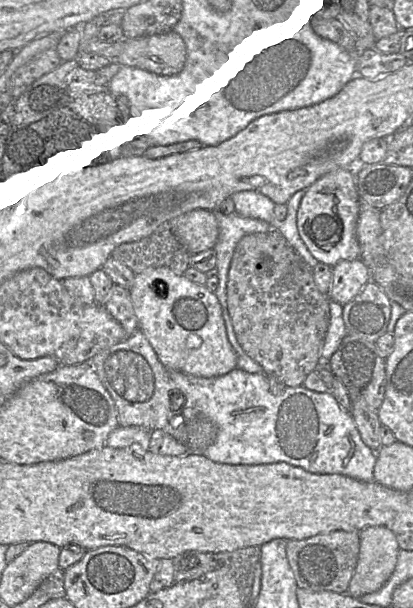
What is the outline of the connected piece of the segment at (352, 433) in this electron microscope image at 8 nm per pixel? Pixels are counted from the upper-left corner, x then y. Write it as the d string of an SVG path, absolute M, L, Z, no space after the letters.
M216 209L213 212L216 217L218 226L219 226L218 239L217 239L215 246L213 247L213 250L214 250L215 256L216 256L216 267L215 267L216 271L217 271L216 276L218 277L218 286L217 286L216 290L214 291L214 294L217 297L219 304L221 306L222 317L223 317L225 328L226 328L227 338L237 355L237 366L235 369L228 372L227 374L224 374L224 375L218 376L218 377L213 377L213 378L195 377L195 376L188 375L188 374L185 374L180 371L168 370L168 375L171 379L171 381L173 382L174 387L176 388L176 390L180 391L183 394L184 399L185 399L184 404L183 404L182 413L181 413L181 416L183 417L183 419L185 419L185 421L186 421L186 420L192 419L194 417L197 417L197 416L202 416L202 417L206 417L206 418L210 419L217 427L217 436L215 438L215 441L202 453L202 455L215 463L223 463L223 464L230 464L230 465L259 465L259 464L272 464L272 463L277 463L277 462L285 462L292 466L300 467L300 468L302 468L310 473L314 473L314 474L341 474L341 475L345 475L345 476L354 478L354 479L362 481L362 482L374 481L374 466L376 463L377 451L372 450L370 447L368 447L363 442L363 440L361 439L361 436L358 432L358 429L356 427L356 424L353 420L351 412L348 412L348 411L345 411L344 409L342 409L341 406L336 401L336 399L334 398L334 396L329 391L324 392L324 393L315 392L315 391L305 388L302 385L297 386L297 387L286 387L280 396L273 396L269 392L269 383L267 380L267 375L265 375L262 372L261 366L258 363L256 363L254 360L252 360L243 351L240 344L238 343L235 332L234 332L233 324L232 324L232 321L229 316L228 309L227 309L226 285L227 285L227 278L228 278L230 262L231 262L235 247L243 236L245 236L247 234L266 232L266 231L269 231L271 229L271 227L264 220L244 217L235 212L228 214L228 215L222 214L221 212L217 211Z

